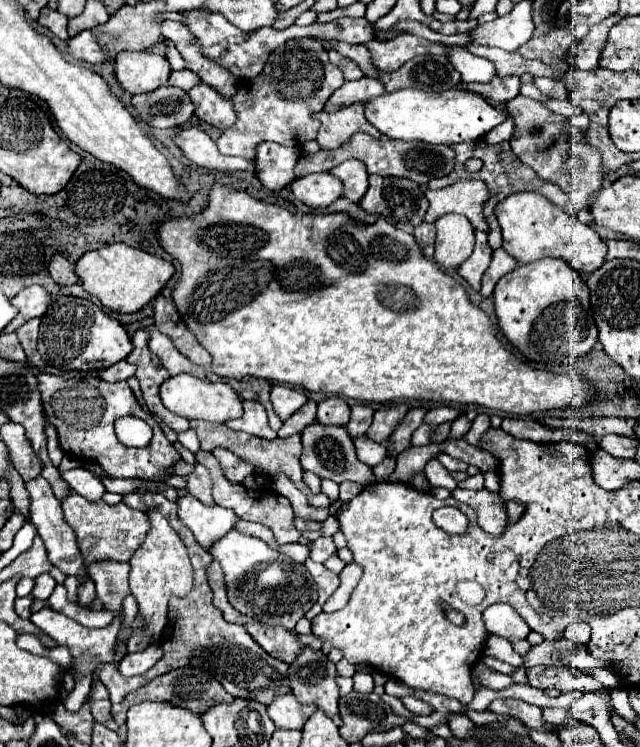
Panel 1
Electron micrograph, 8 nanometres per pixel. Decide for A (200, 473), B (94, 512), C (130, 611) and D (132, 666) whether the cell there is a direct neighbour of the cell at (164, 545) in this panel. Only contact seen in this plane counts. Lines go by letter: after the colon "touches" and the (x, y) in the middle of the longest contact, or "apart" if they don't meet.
A: apart
B: touches (144, 539)
C: touches (136, 602)
D: touches (145, 648)

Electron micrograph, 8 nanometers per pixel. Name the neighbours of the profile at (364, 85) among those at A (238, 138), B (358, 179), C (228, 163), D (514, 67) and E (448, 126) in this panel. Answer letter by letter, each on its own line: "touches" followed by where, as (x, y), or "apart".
A: touches (332, 93)
B: apart
C: apart
D: apart
E: touches (375, 96)

